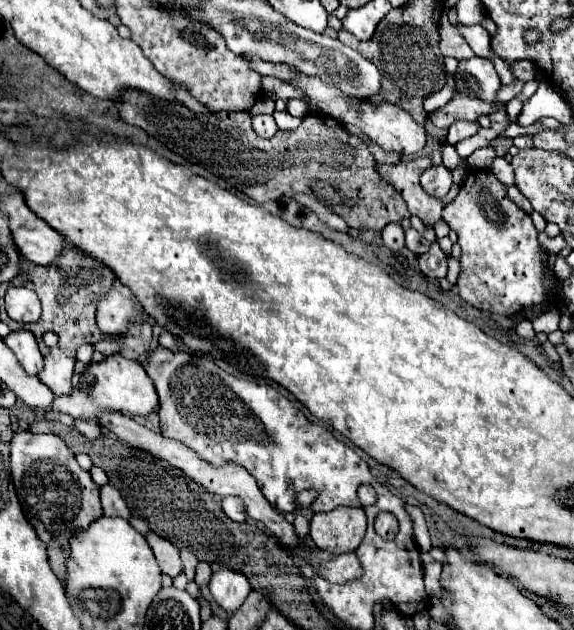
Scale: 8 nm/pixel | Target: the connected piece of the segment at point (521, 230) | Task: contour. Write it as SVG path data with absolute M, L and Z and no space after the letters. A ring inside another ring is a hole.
M468 171L458 197L444 207L442 219L458 233L462 271L456 287L460 297L472 307L510 317L522 309L540 307L556 299L556 291L544 287L542 251L530 215L508 199L506 185L490 171Z

